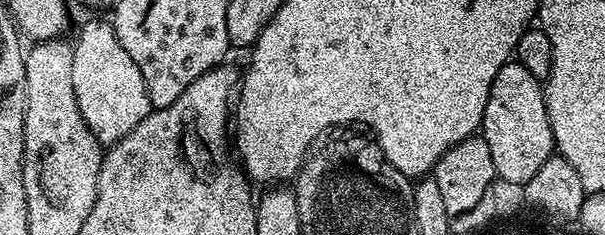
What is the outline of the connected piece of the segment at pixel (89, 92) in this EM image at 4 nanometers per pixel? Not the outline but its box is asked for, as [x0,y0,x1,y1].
[73,20,153,147]

